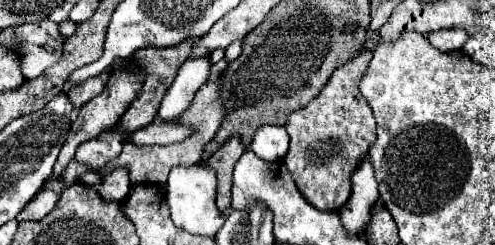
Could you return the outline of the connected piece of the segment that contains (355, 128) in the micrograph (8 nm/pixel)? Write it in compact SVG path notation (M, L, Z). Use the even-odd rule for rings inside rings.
M364 49L354 61L342 65L342 69L336 69L332 73L326 89L322 89L322 93L314 101L310 101L310 105L306 105L306 109L292 113L290 121L286 123L286 131L290 135L290 149L284 157L284 165L292 173L292 179L296 181L296 187L302 193L302 197L320 211L340 211L344 207L344 203L352 195L350 177L358 169L360 161L364 157L368 157L370 145L376 141L374 113L372 113L368 101L358 91L358 85L370 65L370 59L372 59L372 51Z

